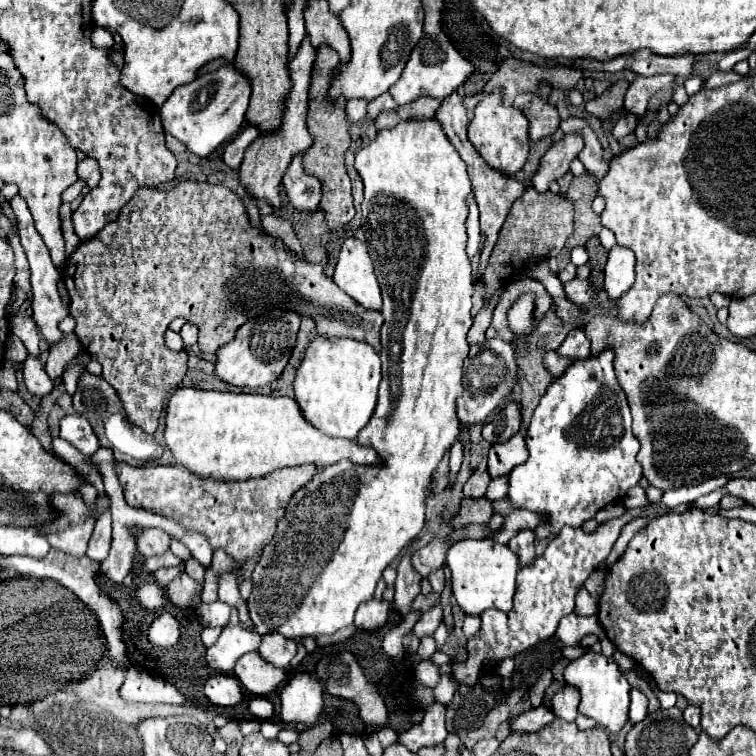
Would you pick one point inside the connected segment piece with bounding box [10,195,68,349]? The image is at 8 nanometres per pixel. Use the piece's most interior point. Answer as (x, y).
(48, 310)

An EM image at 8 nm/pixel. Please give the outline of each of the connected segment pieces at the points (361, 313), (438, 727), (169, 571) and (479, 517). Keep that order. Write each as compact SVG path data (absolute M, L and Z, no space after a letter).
M182 181L170 191L148 187L136 191L132 201L120 211L114 227L108 223L94 239L78 245L70 259L66 259L68 269L64 269L64 285L70 295L68 309L76 319L74 333L84 351L102 365L102 377L116 389L132 425L152 435L160 425L168 393L180 385L187 371L187 351L168 351L164 347L164 331L176 317L186 317L188 323L198 327L200 351L216 351L232 341L238 327L272 309L312 317L318 335L358 339L380 351L380 313L352 301L324 275L322 265L308 263L296 253L286 251L280 239L262 233L250 223L238 195L226 187L200 181Z
M434 703L420 725L414 725L406 733L399 734L398 741L410 751L416 753L422 747L440 745L446 739L446 707L440 703Z
M180 565L176 567L168 567L155 571L153 573L154 579L161 587L166 587L177 574L184 572L184 568Z
M464 497L458 513L454 515L454 525L462 529L472 523L488 523L490 517L492 517L492 501L488 501L486 497L480 499Z

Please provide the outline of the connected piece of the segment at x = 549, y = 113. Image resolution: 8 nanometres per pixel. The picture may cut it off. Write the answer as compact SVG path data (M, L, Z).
M522 93L514 99L514 107L520 107L530 123L530 139L538 141L544 137L552 137L560 127L558 109L550 103L544 103L538 95Z

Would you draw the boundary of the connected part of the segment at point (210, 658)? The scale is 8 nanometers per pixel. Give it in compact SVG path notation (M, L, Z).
M224 627L218 641L208 647L206 661L208 665L224 675L232 675L238 659L260 647L262 637L256 631L244 627Z

